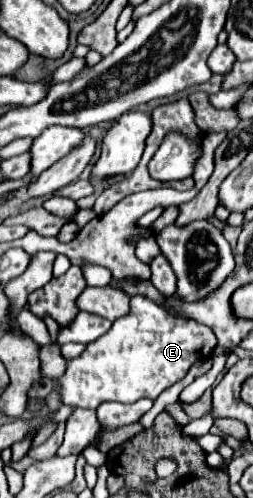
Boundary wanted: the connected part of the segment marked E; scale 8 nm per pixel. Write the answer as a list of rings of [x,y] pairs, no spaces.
[[[133,295],[131,309],[125,317],[115,319],[111,329],[103,337],[89,343],[87,349],[79,357],[71,359],[65,375],[59,381],[41,379],[39,383],[33,383],[33,387],[29,389],[29,397],[31,397],[31,393],[35,393],[35,397],[47,397],[53,389],[59,389],[65,405],[85,407],[85,409],[97,409],[103,401],[121,401],[121,403],[131,401],[133,403],[141,397],[157,399],[167,387],[171,387],[173,383],[183,379],[193,363],[197,363],[199,359],[211,357],[215,347],[217,347],[217,341],[215,341],[215,333],[211,327],[207,327],[195,319],[175,317],[145,295]]]

